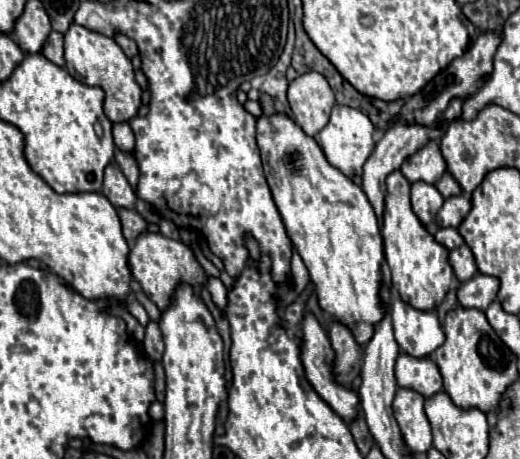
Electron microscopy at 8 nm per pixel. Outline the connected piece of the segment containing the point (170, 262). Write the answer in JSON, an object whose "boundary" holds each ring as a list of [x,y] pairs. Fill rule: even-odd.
{"boundary":[[[150,231],[140,233],[134,241],[134,247],[128,253],[128,267],[132,271],[132,277],[142,285],[142,291],[156,303],[160,311],[168,307],[178,283],[186,281],[194,287],[206,283],[206,273],[196,261],[194,253],[182,241],[168,239],[162,233],[150,233]]]}

